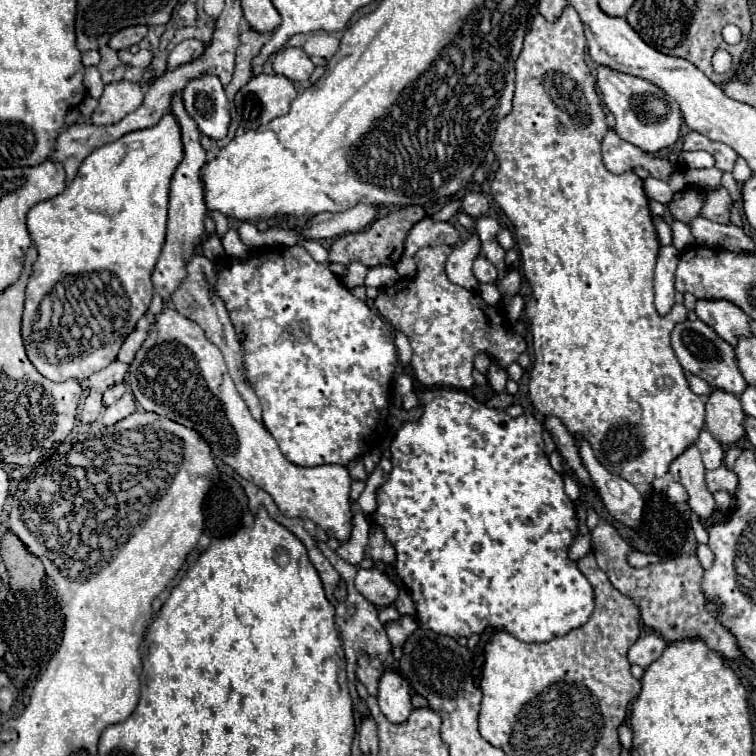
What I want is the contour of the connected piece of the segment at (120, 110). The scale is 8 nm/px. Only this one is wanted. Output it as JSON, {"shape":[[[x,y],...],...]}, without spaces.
{"shape":[[[118,81],[104,87],[96,111],[92,113],[94,125],[112,125],[136,111],[144,99],[144,91],[138,83]]]}

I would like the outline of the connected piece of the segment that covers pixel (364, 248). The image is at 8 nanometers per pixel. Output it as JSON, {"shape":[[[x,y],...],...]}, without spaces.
{"shape":[[[412,205],[412,207],[404,207],[398,211],[390,211],[384,217],[374,219],[366,231],[358,231],[358,233],[346,233],[342,237],[338,237],[332,243],[328,261],[330,263],[342,263],[342,265],[350,265],[354,261],[366,265],[366,267],[378,267],[378,265],[396,265],[402,255],[404,255],[404,239],[408,235],[408,231],[420,221],[424,219],[426,213],[420,205]]]}

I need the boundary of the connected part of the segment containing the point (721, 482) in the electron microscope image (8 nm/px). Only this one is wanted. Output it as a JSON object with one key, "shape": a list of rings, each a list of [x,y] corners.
{"shape":[[[722,465],[714,471],[706,471],[706,483],[712,493],[726,491],[726,493],[734,495],[736,487],[738,487],[738,475],[732,469],[728,469],[726,465]]]}

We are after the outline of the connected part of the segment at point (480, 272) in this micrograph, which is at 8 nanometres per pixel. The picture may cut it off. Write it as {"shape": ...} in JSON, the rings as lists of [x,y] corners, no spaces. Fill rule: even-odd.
{"shape":[[[476,257],[474,261],[474,277],[478,279],[478,283],[496,283],[498,275],[496,275],[496,267],[486,261],[484,257]]]}

